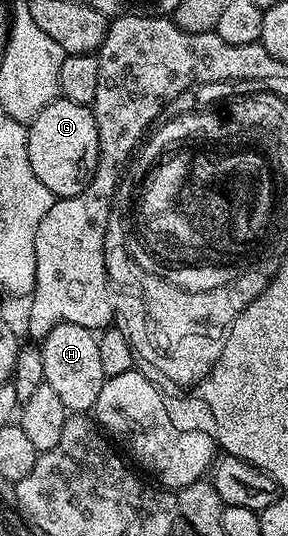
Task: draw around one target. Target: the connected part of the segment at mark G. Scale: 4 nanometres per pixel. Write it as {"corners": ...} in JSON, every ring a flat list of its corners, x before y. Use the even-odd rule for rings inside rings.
{"corners":[[60,98,52,100,28,125,28,130,27,158,31,158,31,170,35,170,39,182,43,182,47,190,51,190,54,198,74,196,83,191,95,174,99,158,99,130,95,126,92,107]]}

